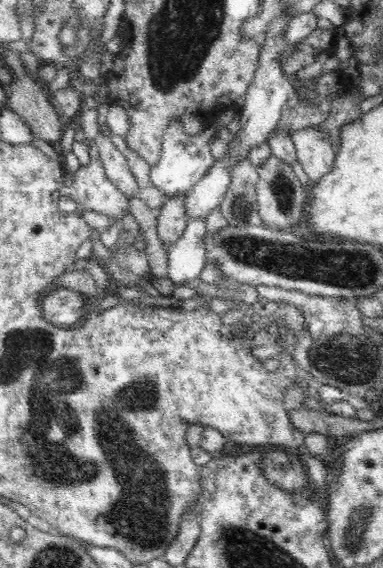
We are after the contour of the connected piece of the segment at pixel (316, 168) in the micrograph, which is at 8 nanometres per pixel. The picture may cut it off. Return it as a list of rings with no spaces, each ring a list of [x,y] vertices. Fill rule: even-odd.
[[[308,126],[290,133],[297,151],[297,160],[302,165],[311,185],[332,172],[336,161],[336,150],[333,149],[328,137],[318,126]]]

